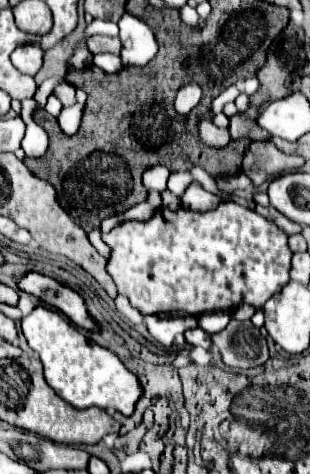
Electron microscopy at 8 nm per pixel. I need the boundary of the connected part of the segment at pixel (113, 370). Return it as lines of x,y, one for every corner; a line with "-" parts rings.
37,306
29,316
23,318
23,334
45,366
47,384
65,402
75,408
99,406
103,410
113,408
125,416
133,414
135,402
141,396
137,376
131,374
113,352
91,344
75,326
65,320
63,314
45,306

